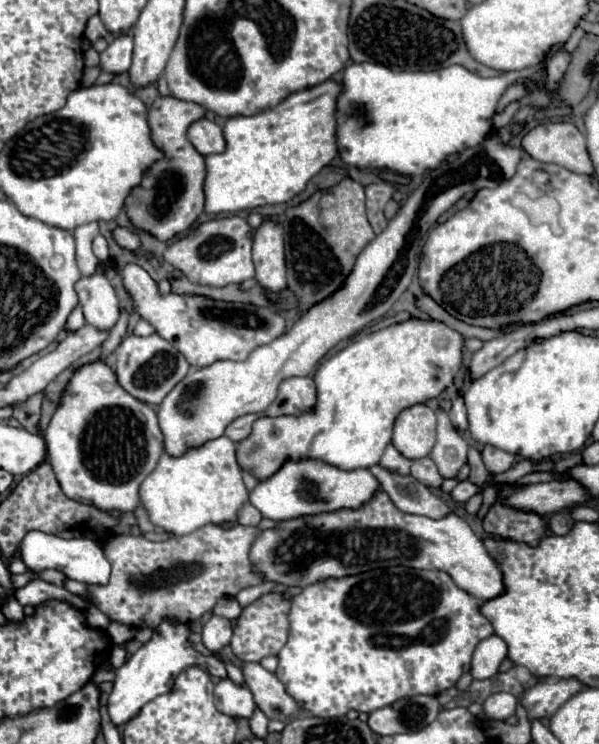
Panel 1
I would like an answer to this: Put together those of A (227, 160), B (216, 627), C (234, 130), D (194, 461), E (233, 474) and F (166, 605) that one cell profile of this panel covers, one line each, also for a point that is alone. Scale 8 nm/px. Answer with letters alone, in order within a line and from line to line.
A C
B
D E
F

